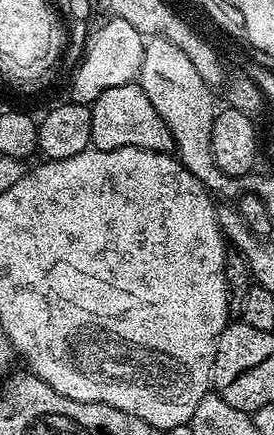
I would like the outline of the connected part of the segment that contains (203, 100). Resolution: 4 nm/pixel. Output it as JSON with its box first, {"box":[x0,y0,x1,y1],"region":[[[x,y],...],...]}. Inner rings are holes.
{"box":[137,38,240,196],"region":[[[151,38],[145,43],[145,58],[141,62],[141,70],[137,83],[149,94],[149,102],[153,102],[153,110],[161,114],[161,118],[171,128],[177,141],[177,159],[186,166],[189,174],[197,178],[212,194],[220,192],[223,196],[240,195],[240,181],[224,176],[213,158],[213,122],[217,105],[211,97],[212,85],[197,74],[193,62],[173,42],[162,38]]]}

